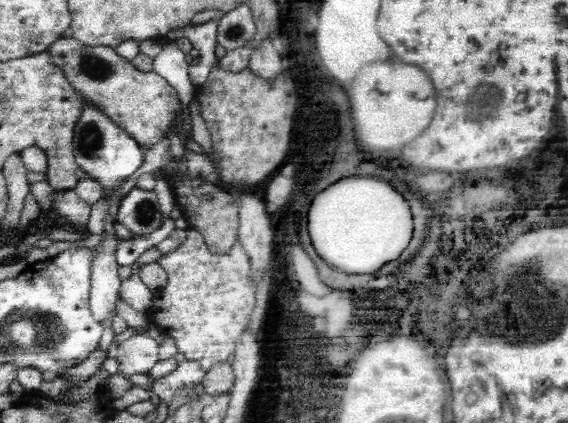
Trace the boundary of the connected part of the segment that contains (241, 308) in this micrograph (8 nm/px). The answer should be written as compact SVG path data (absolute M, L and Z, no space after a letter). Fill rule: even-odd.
M186 227L186 238L172 252L162 254L156 262L166 271L166 284L152 291L152 304L148 309L155 328L174 338L177 352L182 352L186 361L196 361L206 372L217 362L232 359L238 337L246 330L250 314L256 306L256 284L251 276L249 256L236 238L231 250L224 255L211 254L202 235L191 227Z

